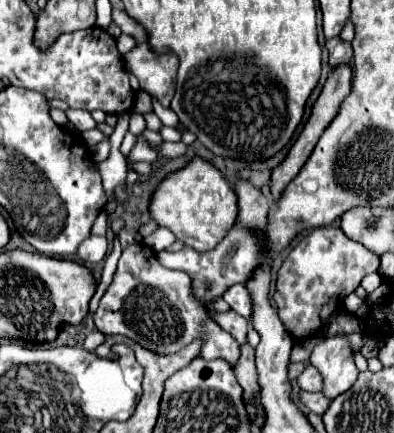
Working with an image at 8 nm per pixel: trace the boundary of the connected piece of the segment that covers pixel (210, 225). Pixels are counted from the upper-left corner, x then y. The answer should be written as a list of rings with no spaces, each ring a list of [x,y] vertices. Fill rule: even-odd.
[[[194,156],[182,170],[166,176],[154,190],[148,212],[152,220],[168,228],[180,242],[198,252],[212,250],[234,226],[238,216],[238,196],[228,180],[204,158]]]

